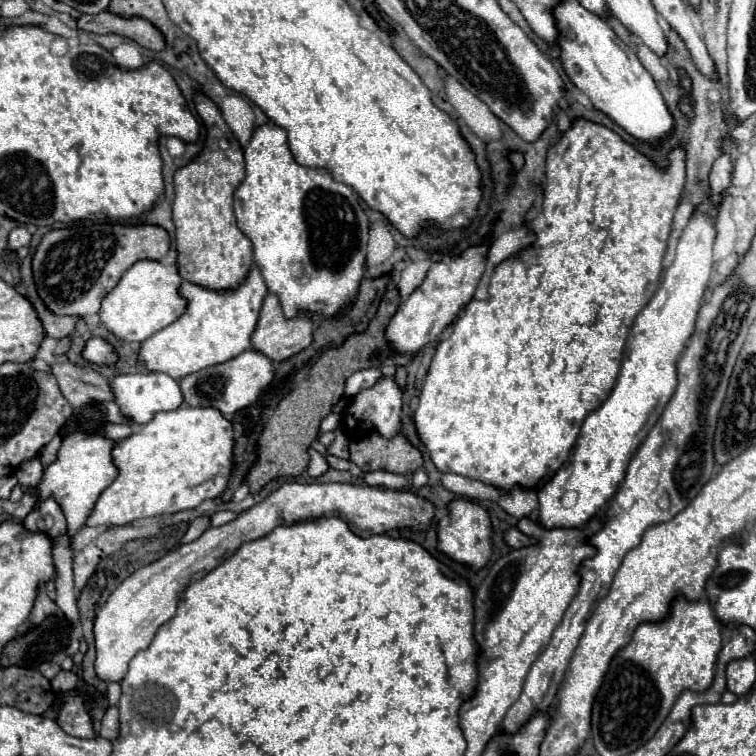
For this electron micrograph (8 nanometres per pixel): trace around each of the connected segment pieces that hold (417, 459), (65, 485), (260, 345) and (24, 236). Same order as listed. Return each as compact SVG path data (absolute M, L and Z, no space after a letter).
M377 432L369 438L351 442L349 460L353 464L361 464L361 470L385 470L393 474L411 476L415 470L423 466L421 452L413 448L403 434L397 434L391 440L385 440Z
M91 420L83 422L79 430L63 436L59 456L51 466L45 468L41 488L37 488L41 500L45 500L45 492L53 492L53 496L61 500L61 508L65 508L65 516L69 516L69 536L73 536L79 528L85 526L85 520L93 510L97 496L117 478L117 468L111 458L111 450L115 442L105 438L103 434L87 432L89 424L95 424L95 422Z
M267 294L261 306L261 314L257 320L257 328L251 336L251 348L261 352L263 356L267 356L273 362L283 362L287 358L291 358L293 354L305 350L313 340L313 322L309 318L309 314L299 314L293 320L287 320L281 312L281 304L277 300L277 296Z
M17 226L15 230L11 230L9 238L7 238L7 244L9 244L9 250L17 250L21 246L29 246L31 242L31 234L27 232L27 228L23 226Z

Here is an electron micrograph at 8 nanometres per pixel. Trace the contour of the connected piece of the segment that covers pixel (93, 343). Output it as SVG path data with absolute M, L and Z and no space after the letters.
M101 338L87 340L87 346L83 350L83 356L89 362L95 362L95 364L115 364L117 362L117 354L113 352L113 346L109 346Z

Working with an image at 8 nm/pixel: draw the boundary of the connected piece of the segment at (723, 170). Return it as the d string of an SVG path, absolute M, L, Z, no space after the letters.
M723 146L723 156L715 160L713 164L713 170L711 170L711 190L713 190L713 196L711 196L711 202L717 204L717 196L721 196L721 192L731 184L731 156L729 156L729 146Z

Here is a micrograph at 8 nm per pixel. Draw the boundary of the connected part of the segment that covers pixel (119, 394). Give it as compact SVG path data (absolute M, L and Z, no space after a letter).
M157 372L117 374L111 378L109 384L111 384L111 392L115 396L115 404L119 406L121 414L133 424L147 424L153 418L153 414L175 410L183 404L183 394L177 380L173 380L167 374L157 374Z

